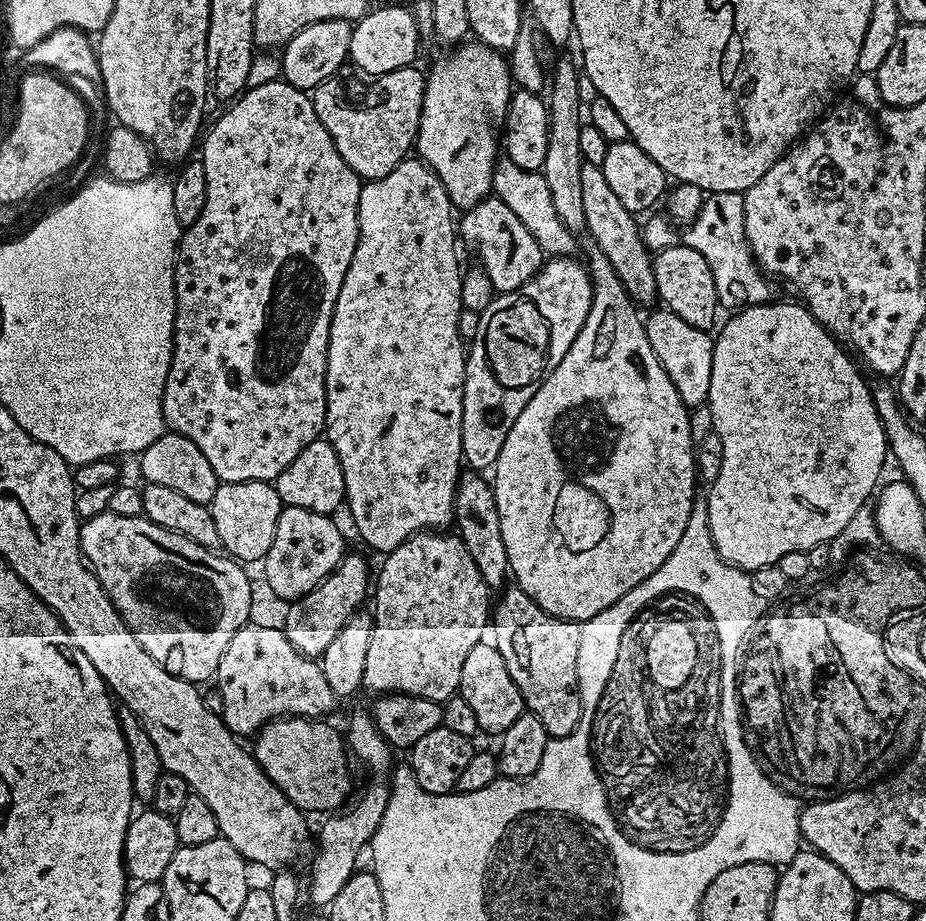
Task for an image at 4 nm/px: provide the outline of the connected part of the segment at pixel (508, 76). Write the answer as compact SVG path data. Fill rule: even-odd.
M479 42L468 43L453 47L449 56L438 57L432 69L427 69L420 129L414 145L419 159L435 170L446 194L460 210L473 208L478 202L487 200L492 192L492 173L496 171L498 159L498 125L508 115L508 103L514 91L512 69L505 53Z

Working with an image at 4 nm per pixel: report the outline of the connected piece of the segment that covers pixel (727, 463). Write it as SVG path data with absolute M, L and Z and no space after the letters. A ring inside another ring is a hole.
M803 303L750 304L729 316L732 317L725 322L724 329L722 324L714 336L714 370L710 370L710 394L706 407L712 411L712 432L722 442L722 470L718 470L718 478L707 489L706 499L710 514L710 534L718 554L727 564L743 568L749 574L756 574L759 568L771 569L776 566L784 554L791 551L808 553L814 546L828 544L835 536L842 534L846 522L850 522L850 518L854 518L854 514L858 514L858 510L873 499L881 483L884 459L887 461L890 453L884 427L874 406L872 388L864 381L865 373L840 341L816 321L814 314Z

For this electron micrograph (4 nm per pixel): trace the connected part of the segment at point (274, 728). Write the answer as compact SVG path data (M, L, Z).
M285 716L268 721L255 737L257 740L254 755L264 773L270 778L270 782L274 782L274 786L278 786L278 790L282 790L282 794L286 794L286 798L294 802L294 806L298 806L308 814L343 809L346 804L344 799L352 792L352 780L348 777L350 753L346 747L345 737L341 729L339 732L334 725L327 724L328 722L324 718Z

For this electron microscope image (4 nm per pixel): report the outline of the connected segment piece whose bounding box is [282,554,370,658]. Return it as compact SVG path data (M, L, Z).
M345 555L331 574L323 580L310 594L291 601L287 605L288 613L284 616L282 627L286 638L296 647L303 656L313 658L323 657L326 646L334 642L342 626L351 616L361 611L360 604L370 596L370 572L368 576L368 564L360 556Z

